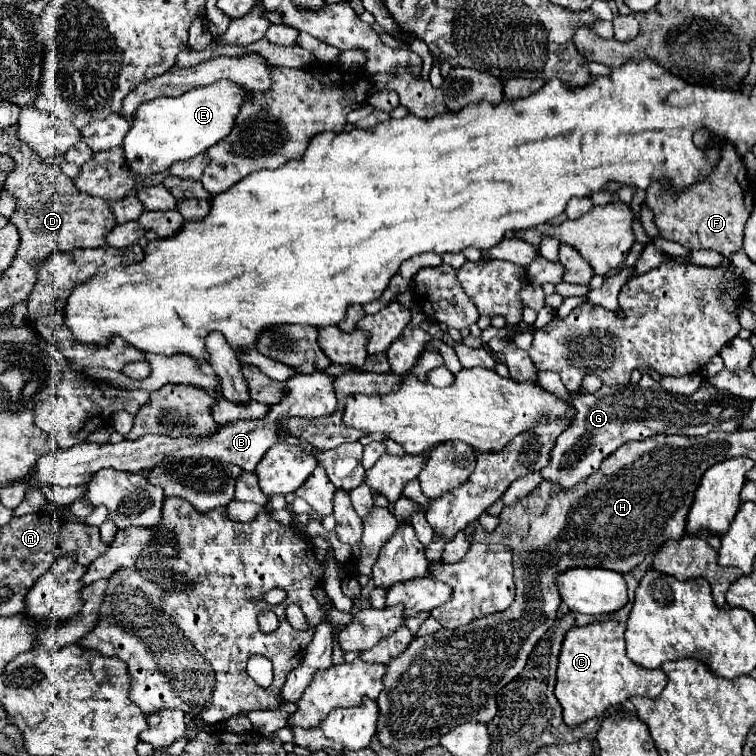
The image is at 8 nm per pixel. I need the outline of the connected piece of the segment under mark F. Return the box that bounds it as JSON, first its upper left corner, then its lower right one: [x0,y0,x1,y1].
[645,146,755,260]

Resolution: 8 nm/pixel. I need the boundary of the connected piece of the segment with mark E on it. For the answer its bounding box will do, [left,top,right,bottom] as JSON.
[123,80,251,176]

